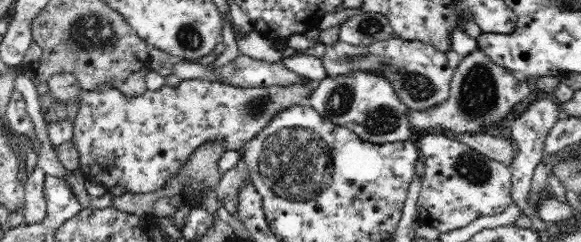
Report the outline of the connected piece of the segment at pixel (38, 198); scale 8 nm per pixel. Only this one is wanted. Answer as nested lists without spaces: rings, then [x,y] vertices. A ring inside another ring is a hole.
[[[39,166],[34,167],[25,180],[24,221],[26,225],[42,223],[47,214],[47,202],[44,196],[45,176]]]

